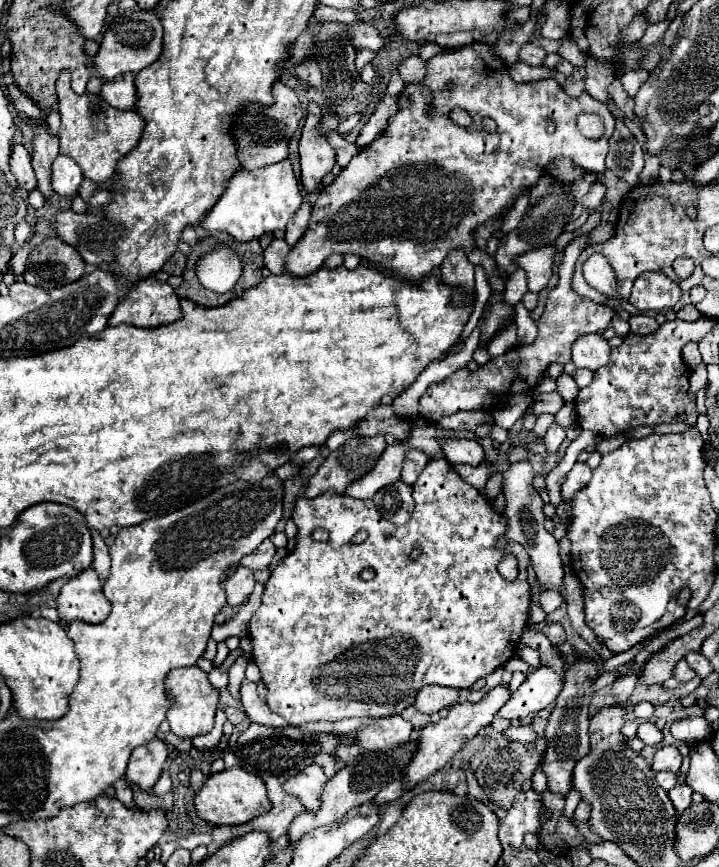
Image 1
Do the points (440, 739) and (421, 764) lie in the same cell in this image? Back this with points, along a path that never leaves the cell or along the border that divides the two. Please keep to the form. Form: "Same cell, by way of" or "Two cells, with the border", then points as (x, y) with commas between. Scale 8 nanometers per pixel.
Same cell, by way of (430, 748)

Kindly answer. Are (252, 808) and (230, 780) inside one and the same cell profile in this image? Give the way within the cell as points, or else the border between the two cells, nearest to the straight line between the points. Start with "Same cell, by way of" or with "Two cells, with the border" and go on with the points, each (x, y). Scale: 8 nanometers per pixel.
Same cell, by way of (242, 783)

